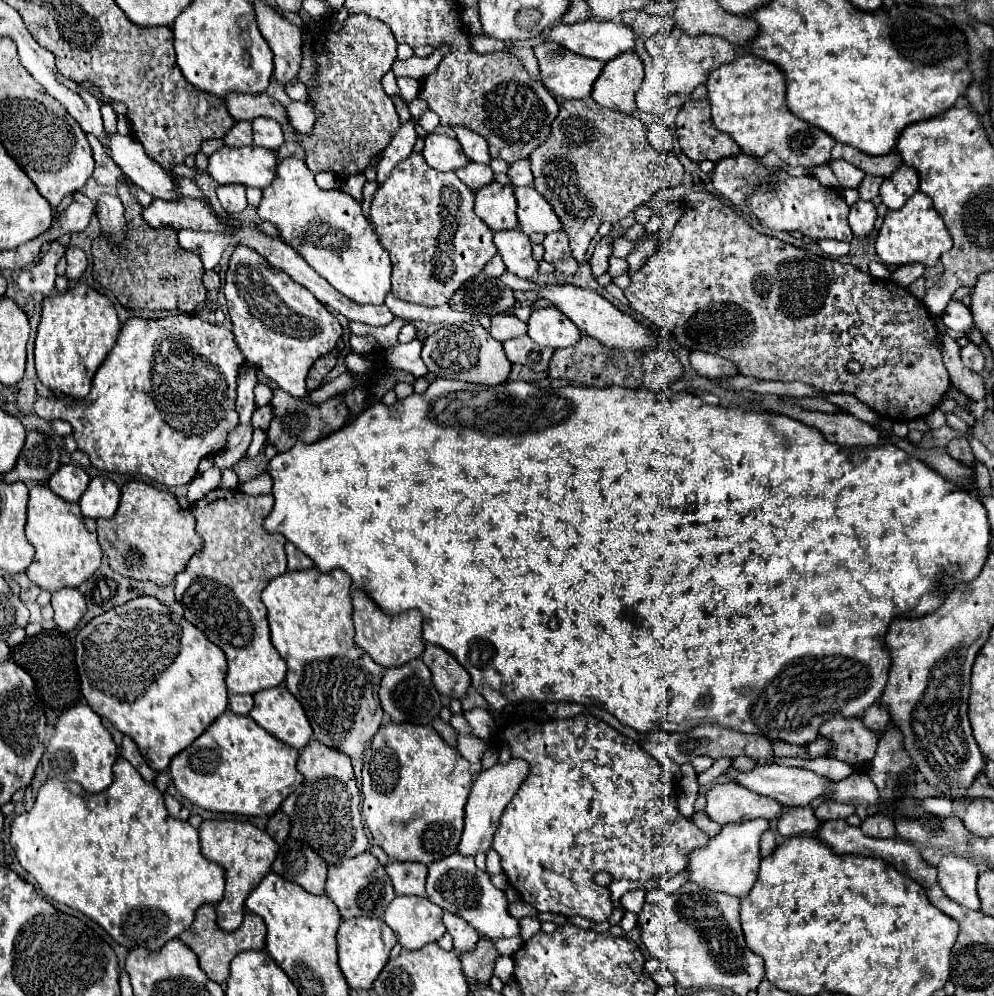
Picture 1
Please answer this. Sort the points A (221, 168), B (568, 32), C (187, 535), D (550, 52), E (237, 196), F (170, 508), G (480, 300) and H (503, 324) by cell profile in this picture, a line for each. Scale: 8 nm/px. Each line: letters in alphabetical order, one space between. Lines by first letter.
A
B
C F
D
E
G
H

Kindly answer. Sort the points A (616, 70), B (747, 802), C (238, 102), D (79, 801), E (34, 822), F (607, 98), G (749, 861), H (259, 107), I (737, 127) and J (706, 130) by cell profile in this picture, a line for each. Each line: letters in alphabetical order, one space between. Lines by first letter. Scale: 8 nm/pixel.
A F
B
C H
D E
G
I
J

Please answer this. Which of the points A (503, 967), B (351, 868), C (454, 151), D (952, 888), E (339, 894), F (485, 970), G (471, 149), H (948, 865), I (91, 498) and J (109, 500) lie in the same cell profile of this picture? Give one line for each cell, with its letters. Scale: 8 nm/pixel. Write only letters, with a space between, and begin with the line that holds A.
A
B E
C
D H
F
G
I J

